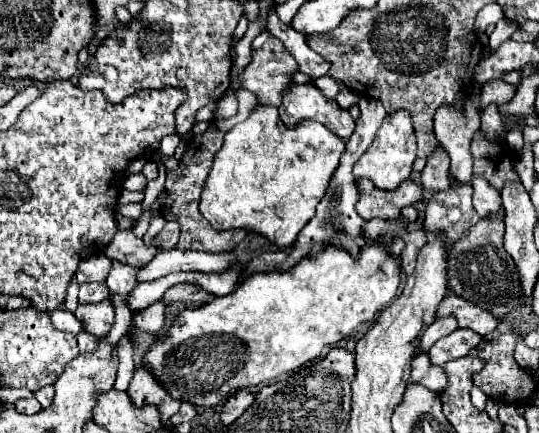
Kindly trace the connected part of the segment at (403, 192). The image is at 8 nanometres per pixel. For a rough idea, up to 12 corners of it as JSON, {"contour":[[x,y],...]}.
{"contour":[[357,180],[357,214],[363,220],[397,218],[423,188],[405,180],[397,190],[379,190]]}

